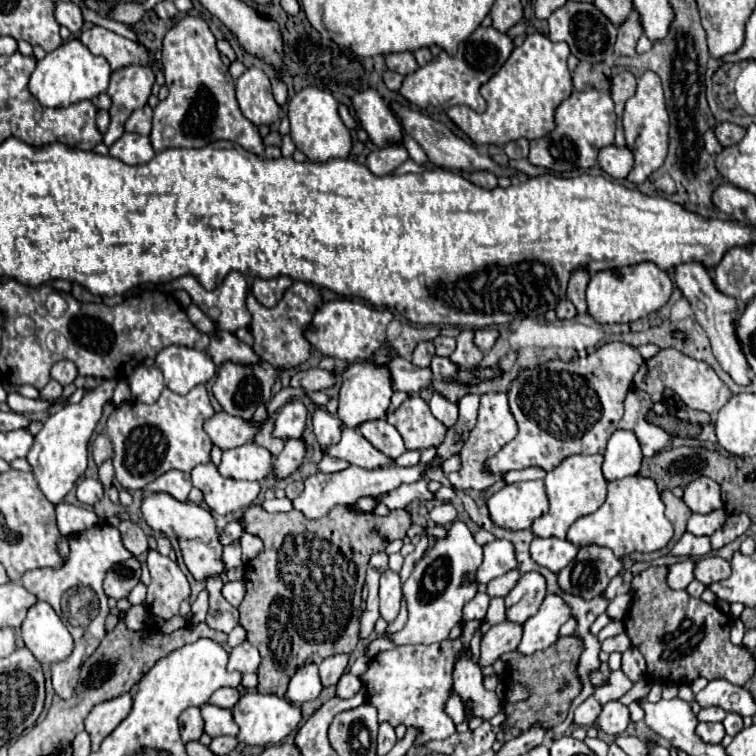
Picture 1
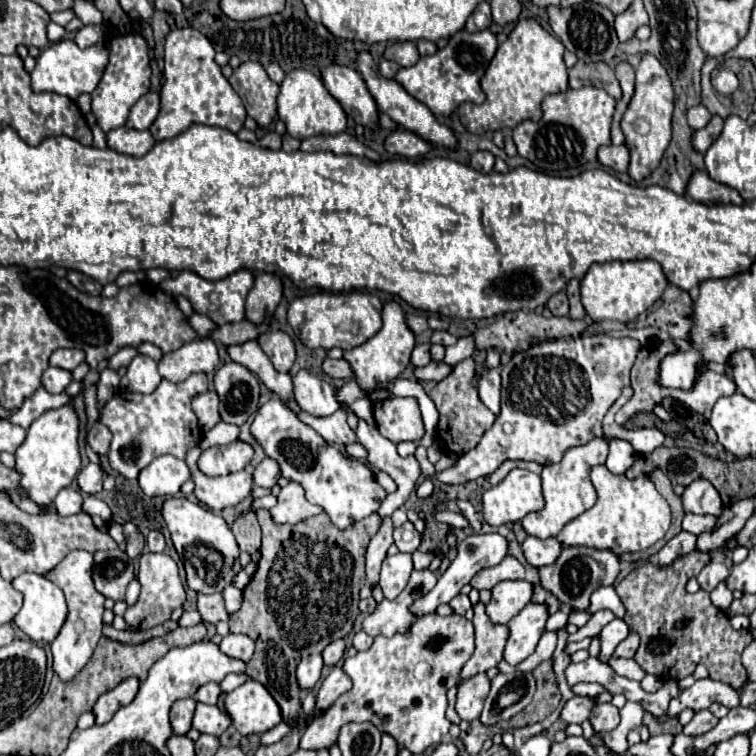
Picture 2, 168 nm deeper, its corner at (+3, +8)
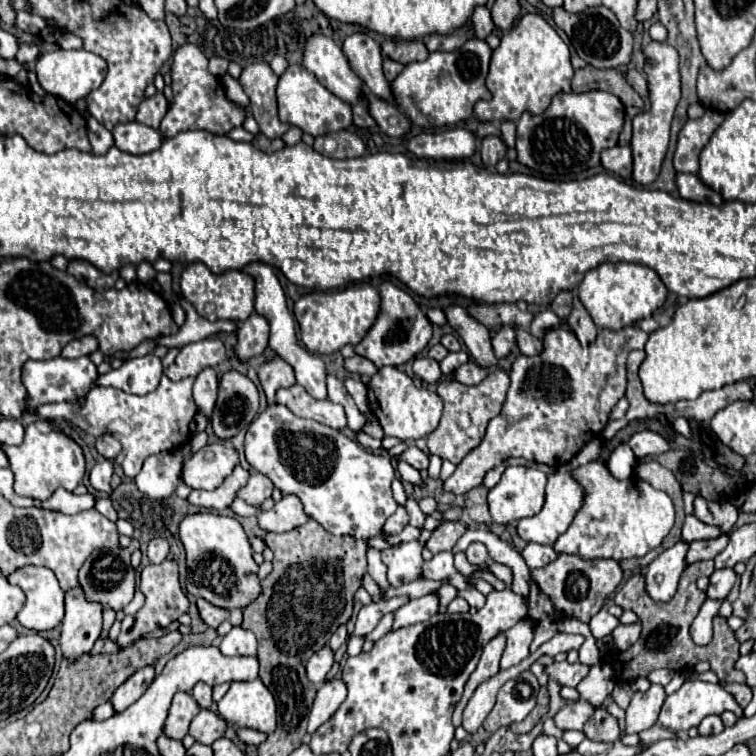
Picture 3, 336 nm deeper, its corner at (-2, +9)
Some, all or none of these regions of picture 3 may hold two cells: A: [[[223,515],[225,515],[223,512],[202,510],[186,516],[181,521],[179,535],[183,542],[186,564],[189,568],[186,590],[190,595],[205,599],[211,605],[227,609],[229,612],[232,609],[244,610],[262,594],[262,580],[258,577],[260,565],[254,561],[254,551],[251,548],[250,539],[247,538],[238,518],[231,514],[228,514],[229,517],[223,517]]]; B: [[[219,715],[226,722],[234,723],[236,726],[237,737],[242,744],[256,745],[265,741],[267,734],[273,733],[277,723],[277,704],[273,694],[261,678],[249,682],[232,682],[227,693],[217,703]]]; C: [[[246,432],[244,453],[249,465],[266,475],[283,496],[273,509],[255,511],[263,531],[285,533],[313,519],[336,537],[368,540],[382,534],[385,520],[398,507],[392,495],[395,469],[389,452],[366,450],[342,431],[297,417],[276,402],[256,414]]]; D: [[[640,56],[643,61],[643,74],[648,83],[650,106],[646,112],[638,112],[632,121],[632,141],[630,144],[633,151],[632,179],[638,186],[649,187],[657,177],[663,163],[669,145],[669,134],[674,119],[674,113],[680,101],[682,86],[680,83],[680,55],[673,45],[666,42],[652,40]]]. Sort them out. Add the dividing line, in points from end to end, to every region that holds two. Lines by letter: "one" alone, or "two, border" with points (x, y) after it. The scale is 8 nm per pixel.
A: one
B: two, border (236, 728), (254, 728), (266, 734)
C: two, border (283, 496), (285, 494), (294, 494), (299, 499), (302, 509), (310, 518)
D: one

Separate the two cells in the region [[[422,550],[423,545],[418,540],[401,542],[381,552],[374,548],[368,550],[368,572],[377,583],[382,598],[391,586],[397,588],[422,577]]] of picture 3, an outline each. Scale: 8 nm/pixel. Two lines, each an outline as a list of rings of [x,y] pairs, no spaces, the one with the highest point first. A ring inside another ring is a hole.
[[[414,540],[385,548],[380,552],[381,561],[387,567],[389,584],[394,588],[422,577],[423,545]]]
[[[370,548],[366,554],[366,558],[368,562],[368,572],[373,578],[373,581],[377,583],[381,597],[383,598],[385,597],[386,591],[392,586],[388,581],[387,567],[383,561],[381,561],[379,550]]]

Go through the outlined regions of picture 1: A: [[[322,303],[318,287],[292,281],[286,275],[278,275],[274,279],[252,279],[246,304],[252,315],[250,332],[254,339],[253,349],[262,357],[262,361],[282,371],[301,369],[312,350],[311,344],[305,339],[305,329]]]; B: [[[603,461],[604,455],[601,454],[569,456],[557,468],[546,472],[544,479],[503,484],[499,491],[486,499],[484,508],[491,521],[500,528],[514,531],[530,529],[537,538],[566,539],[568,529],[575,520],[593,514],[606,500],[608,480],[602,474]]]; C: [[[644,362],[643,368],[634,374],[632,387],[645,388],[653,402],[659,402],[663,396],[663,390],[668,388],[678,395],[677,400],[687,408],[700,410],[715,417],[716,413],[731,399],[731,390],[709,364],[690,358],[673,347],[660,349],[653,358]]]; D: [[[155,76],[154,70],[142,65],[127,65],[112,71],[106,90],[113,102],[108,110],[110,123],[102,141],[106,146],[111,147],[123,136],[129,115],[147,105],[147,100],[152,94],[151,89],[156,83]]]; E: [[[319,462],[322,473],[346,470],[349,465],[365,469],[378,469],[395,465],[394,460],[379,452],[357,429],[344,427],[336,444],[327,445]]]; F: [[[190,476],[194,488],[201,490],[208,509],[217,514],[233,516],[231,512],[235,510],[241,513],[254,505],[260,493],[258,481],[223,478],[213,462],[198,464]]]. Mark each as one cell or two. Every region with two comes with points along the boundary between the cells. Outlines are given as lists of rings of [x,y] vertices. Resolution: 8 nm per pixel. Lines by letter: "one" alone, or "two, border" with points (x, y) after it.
A: two, border (292, 281), (283, 293), (282, 298), (273, 307), (263, 306), (251, 294), (251, 290)
B: two, border (544, 479), (543, 483), (547, 496), (548, 510), (537, 517), (530, 525), (530, 528)
C: one
D: one
E: two, border (324, 455), (344, 459), (350, 464)
F: one

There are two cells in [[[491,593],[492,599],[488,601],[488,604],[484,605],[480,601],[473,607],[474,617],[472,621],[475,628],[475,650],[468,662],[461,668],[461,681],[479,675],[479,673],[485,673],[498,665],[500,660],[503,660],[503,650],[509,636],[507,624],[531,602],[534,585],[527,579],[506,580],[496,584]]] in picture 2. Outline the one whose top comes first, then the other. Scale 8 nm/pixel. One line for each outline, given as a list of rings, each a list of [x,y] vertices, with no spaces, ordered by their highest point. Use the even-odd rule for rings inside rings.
[[[527,579],[499,582],[491,590],[492,599],[485,604],[486,615],[492,622],[507,625],[531,602],[534,585]]]
[[[480,601],[473,607],[472,619],[475,628],[475,650],[461,668],[460,680],[485,673],[503,660],[503,650],[509,636],[509,628],[505,624],[497,624],[486,615],[485,605]]]

